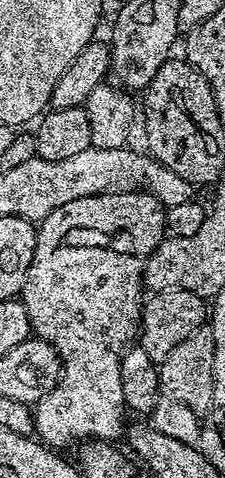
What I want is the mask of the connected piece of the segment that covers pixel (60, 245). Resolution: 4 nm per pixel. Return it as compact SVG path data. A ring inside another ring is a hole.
M116 189L106 191L100 195L90 195L89 197L77 197L73 201L68 201L66 205L61 205L61 209L53 209L38 224L35 232L35 248L33 249L33 261L29 265L29 273L25 277L25 285L21 292L21 298L25 309L29 313L31 330L38 338L46 343L51 343L59 352L61 358L61 374L59 384L45 397L41 397L34 404L35 413L35 435L42 442L52 449L64 449L72 443L78 444L80 441L89 439L105 439L108 441L118 440L118 435L123 431L123 418L129 415L129 408L126 403L125 393L122 389L122 359L124 352L136 342L141 331L143 322L143 305L145 302L145 284L143 281L143 270L147 268L149 257L157 249L157 245L165 238L165 228L167 227L167 213L162 203L156 195L152 195L143 189Z

